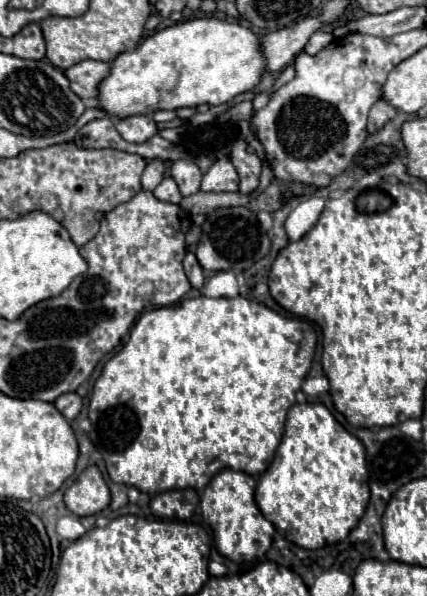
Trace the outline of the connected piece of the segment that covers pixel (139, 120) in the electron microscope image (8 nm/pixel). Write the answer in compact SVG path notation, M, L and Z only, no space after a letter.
M131 115L131 117L117 119L115 127L117 127L119 135L131 143L143 143L157 133L155 121L147 115Z

